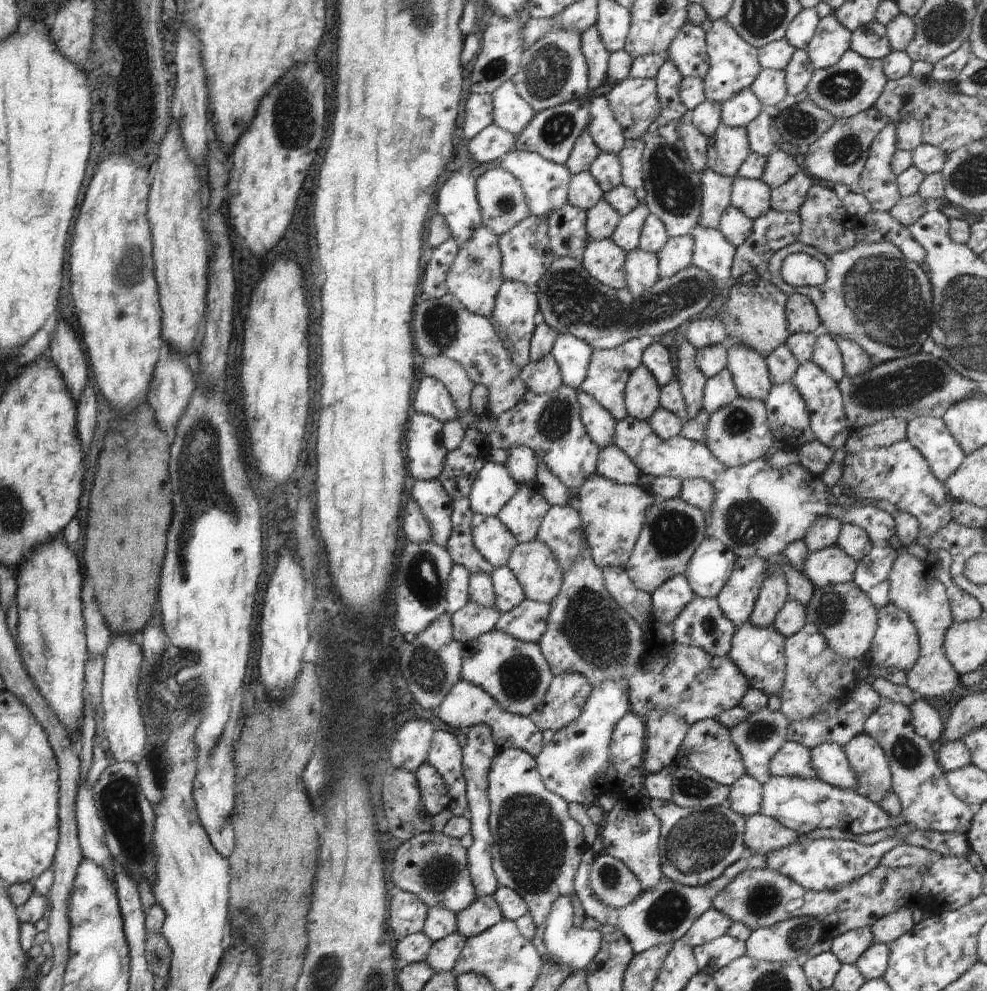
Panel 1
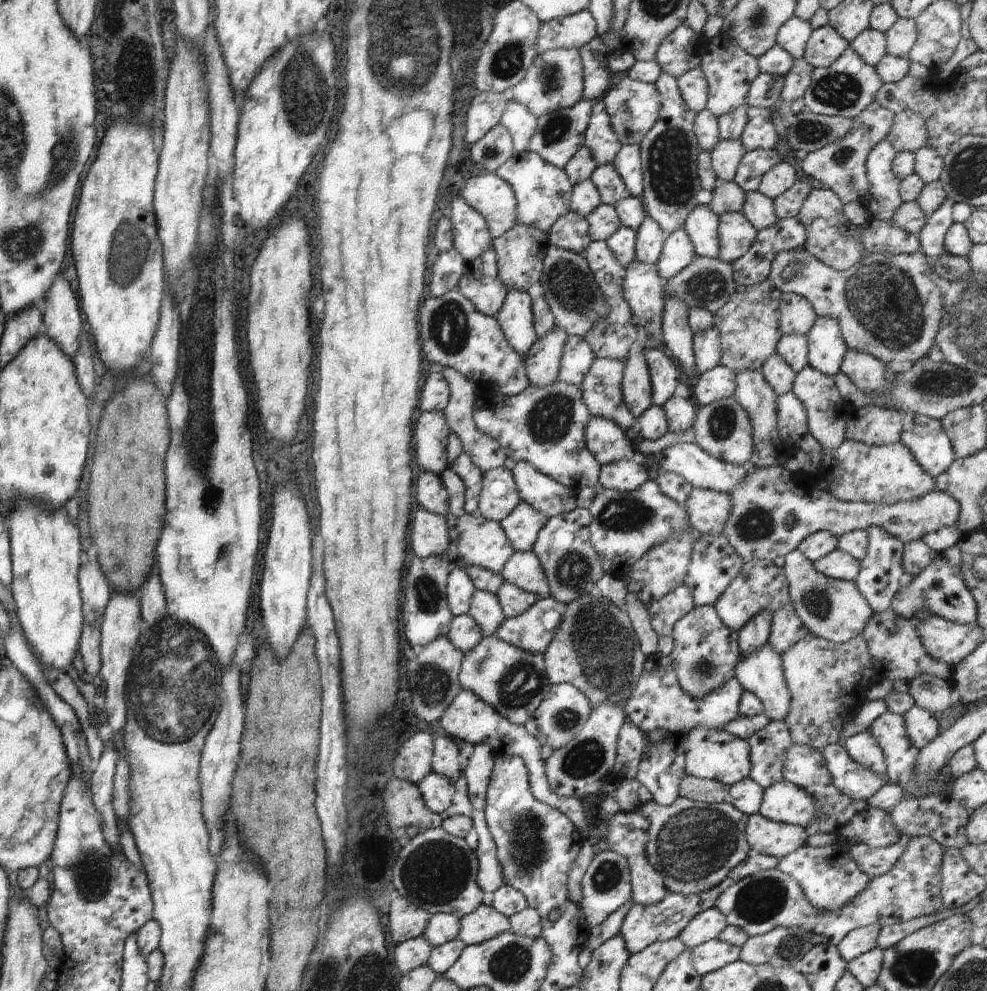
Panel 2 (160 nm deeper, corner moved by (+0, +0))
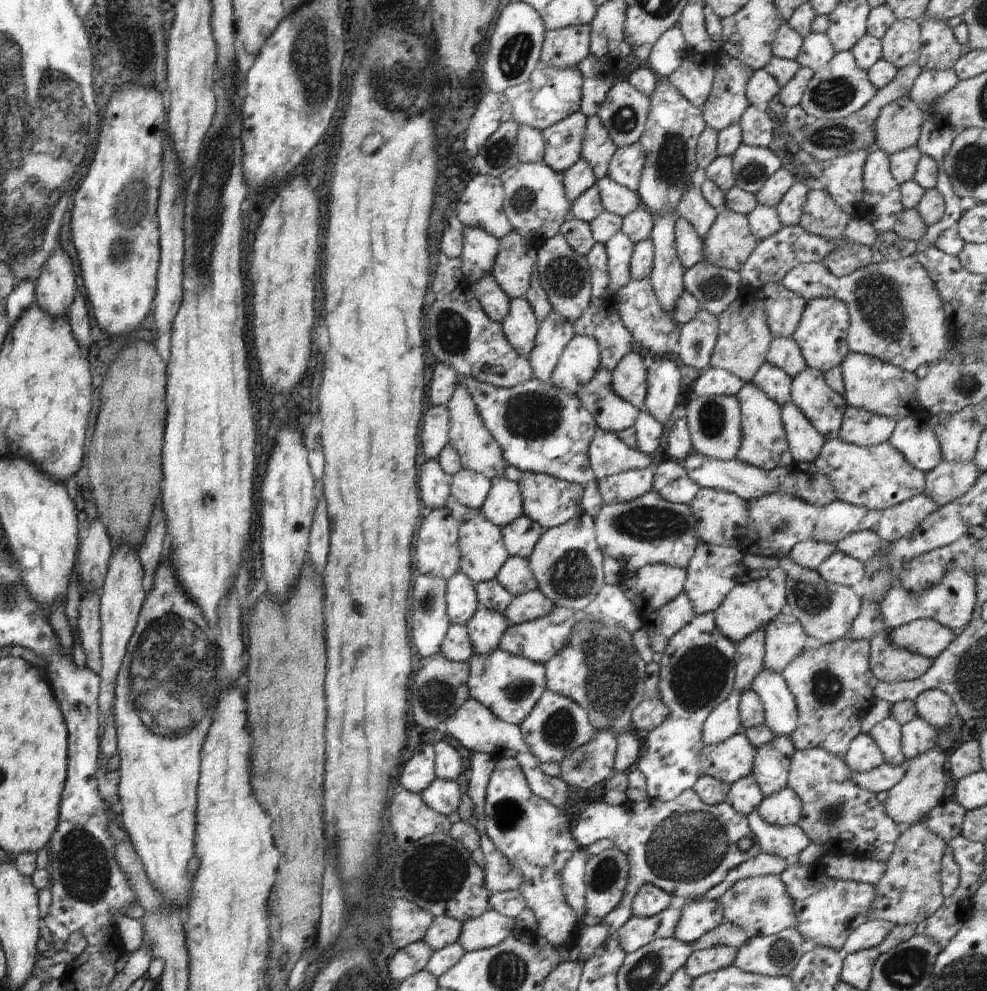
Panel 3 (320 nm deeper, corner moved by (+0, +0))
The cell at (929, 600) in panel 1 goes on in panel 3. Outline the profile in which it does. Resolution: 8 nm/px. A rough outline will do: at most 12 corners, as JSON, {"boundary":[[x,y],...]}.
{"boundary":[[938,689],[921,692],[917,716],[935,729],[952,716],[950,696]]}

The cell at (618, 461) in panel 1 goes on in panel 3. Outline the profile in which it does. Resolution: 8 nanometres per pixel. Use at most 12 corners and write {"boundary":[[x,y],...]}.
{"boundary":[[653,471],[597,480],[603,502],[630,501],[653,489]]}

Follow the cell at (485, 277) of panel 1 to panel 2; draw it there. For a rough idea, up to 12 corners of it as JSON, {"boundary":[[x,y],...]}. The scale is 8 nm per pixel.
{"boundary":[[492,247],[473,261],[456,288],[495,318],[508,290]]}

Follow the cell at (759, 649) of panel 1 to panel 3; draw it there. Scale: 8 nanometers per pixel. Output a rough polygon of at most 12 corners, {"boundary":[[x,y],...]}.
{"boundary":[[762,669],[751,684],[765,724],[778,736],[798,728],[795,698],[781,674]]}

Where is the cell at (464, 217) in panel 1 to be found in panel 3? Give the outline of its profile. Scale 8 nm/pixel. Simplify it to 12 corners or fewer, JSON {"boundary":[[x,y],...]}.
{"boundary":[[466,227],[462,287],[493,269],[499,240],[478,227]]}

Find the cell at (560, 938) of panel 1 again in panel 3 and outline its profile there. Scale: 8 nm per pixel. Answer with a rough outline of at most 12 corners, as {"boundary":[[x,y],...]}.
{"boundary":[[693,789],[582,806],[571,834],[629,862],[612,935],[642,885],[704,897],[761,851],[747,815]]}

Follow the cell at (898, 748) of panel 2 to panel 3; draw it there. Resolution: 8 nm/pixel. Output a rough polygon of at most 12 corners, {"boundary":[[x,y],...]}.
{"boundary":[[881,720],[869,735],[888,764],[906,763],[901,724]]}

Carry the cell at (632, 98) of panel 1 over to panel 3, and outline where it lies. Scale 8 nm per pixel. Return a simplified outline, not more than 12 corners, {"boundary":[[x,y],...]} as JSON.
{"boundary":[[619,81],[596,115],[617,147],[642,136],[651,100]]}

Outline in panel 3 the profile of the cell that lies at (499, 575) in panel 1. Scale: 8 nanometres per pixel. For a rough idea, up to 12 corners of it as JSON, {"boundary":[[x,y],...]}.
{"boundary":[[534,589],[513,595],[505,616],[514,625],[545,617],[555,608]]}

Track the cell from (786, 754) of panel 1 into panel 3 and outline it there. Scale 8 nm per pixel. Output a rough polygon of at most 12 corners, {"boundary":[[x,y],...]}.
{"boundary":[[796,749],[797,825],[825,854],[883,863],[901,835],[843,759]]}

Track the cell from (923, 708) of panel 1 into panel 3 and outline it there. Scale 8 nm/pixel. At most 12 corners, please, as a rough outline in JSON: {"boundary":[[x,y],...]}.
{"boundary":[[918,716],[901,726],[906,762],[938,747],[938,730]]}

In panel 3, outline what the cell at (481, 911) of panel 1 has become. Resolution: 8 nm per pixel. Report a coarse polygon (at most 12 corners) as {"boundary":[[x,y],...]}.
{"boundary":[[494,909],[463,924],[465,952],[498,946],[517,920]]}

